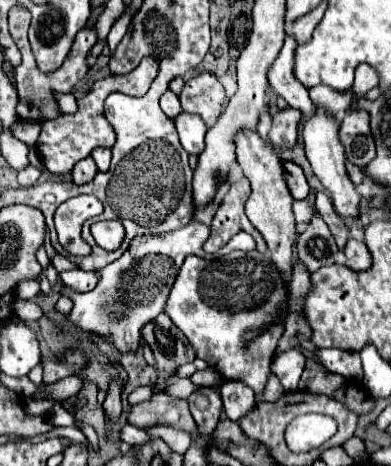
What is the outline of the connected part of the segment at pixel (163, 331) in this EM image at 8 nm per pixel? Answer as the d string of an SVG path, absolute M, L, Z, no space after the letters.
M165 312L143 328L143 338L157 360L157 372L161 376L157 386L165 386L165 378L173 374L177 366L195 360L195 352L187 344L187 338Z

